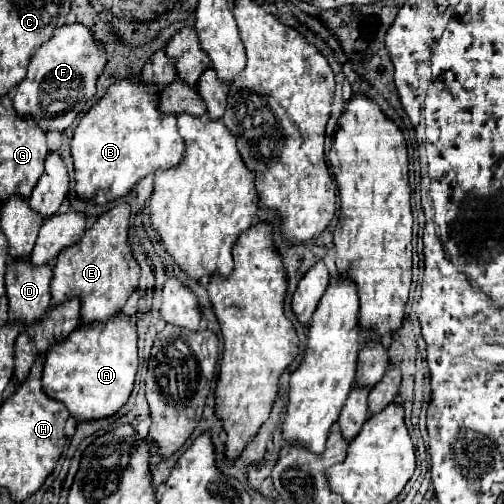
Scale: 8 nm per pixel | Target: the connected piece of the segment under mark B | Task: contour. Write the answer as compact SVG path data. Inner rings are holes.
M116 82L108 88L106 96L96 102L90 112L84 114L78 128L74 130L70 154L74 160L74 180L76 196L90 204L108 204L116 198L126 196L138 180L146 178L156 170L168 170L182 160L184 142L176 128L176 118L158 118L158 98L150 90L142 90L140 82Z

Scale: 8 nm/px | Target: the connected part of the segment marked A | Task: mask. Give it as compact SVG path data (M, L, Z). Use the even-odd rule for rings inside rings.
M116 314L110 322L102 322L98 326L80 324L64 342L48 350L42 390L52 400L62 402L78 424L114 416L126 404L134 388L138 370L136 340L138 334L134 318L122 314Z

